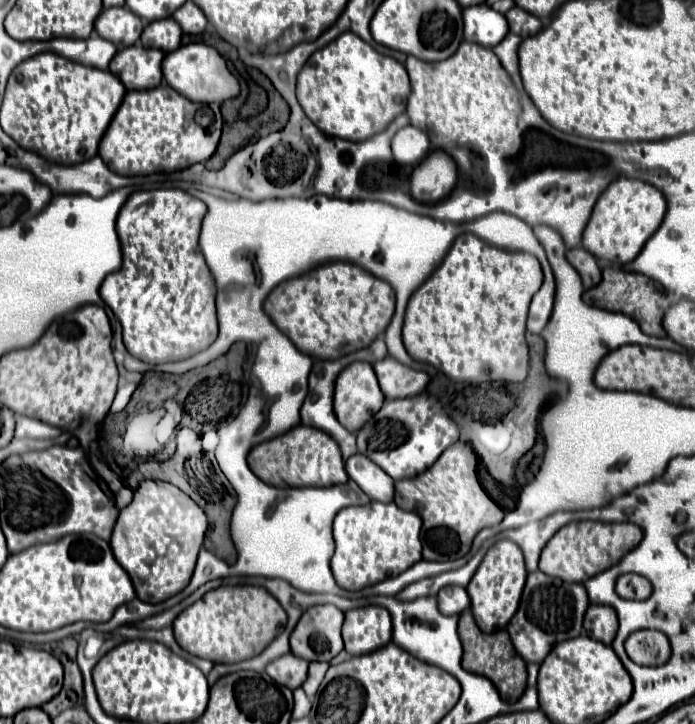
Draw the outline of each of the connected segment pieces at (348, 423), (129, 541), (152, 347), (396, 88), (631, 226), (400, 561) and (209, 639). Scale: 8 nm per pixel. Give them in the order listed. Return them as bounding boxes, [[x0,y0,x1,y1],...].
[[334,362,384,430],[110,480,206,604],[100,188,218,366],[296,32,410,142],[582,178,666,264],[332,502,422,590],[174,586,286,664]]

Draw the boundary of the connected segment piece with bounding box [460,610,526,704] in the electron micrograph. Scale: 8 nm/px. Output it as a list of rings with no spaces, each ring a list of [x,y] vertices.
[[[464,610],[460,614],[460,640],[464,642],[464,658],[462,658],[464,670],[486,676],[488,680],[494,682],[496,690],[500,690],[500,696],[508,704],[516,702],[526,688],[526,662],[520,658],[520,654],[516,654],[507,630],[500,629],[486,634],[476,626],[472,612]]]

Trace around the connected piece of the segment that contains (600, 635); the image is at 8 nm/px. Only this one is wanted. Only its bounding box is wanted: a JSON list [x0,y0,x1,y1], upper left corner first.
[584,604,618,646]

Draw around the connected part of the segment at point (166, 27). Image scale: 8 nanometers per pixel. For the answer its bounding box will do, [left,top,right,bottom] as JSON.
[142,18,182,52]

